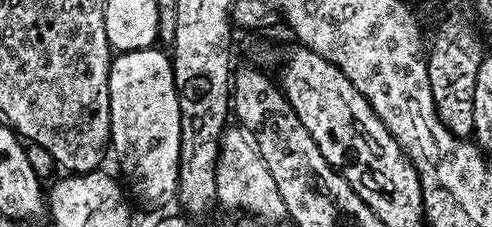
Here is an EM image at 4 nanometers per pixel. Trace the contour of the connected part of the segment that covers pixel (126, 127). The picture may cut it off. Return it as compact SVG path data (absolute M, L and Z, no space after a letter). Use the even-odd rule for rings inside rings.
M148 47L115 55L108 69L111 112L109 143L128 182L129 191L146 204L164 206L179 195L181 110L178 108L171 57Z

